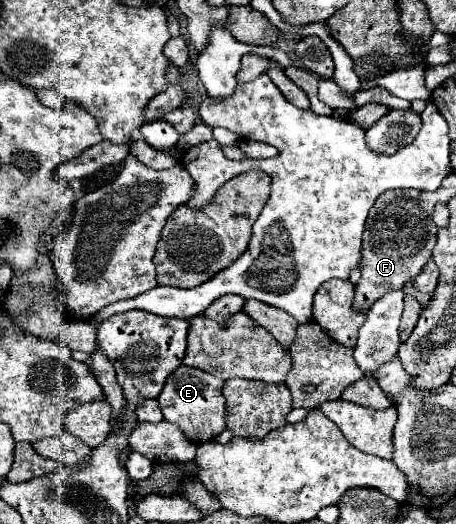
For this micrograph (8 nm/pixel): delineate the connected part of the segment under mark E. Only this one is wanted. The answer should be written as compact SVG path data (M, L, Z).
M187 365L177 367L177 371L173 371L167 377L165 387L157 401L163 411L163 417L171 423L177 423L181 427L181 431L185 433L185 437L197 445L213 441L219 433L223 433L227 429L223 381L197 367L187 367Z

